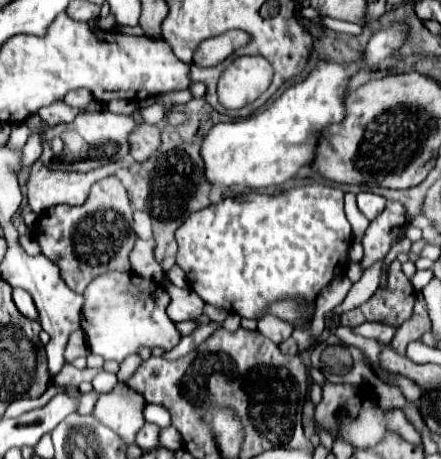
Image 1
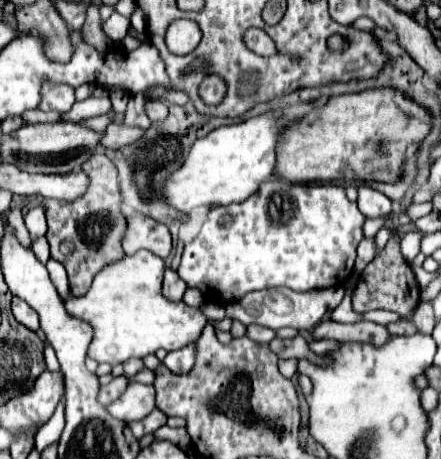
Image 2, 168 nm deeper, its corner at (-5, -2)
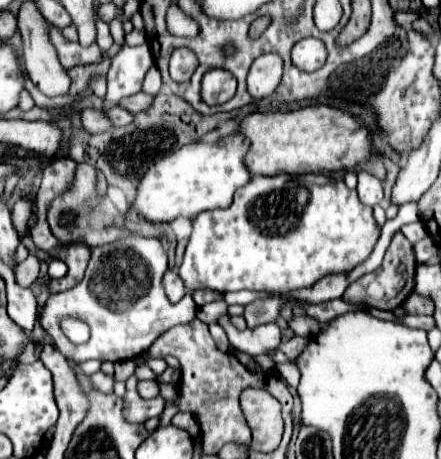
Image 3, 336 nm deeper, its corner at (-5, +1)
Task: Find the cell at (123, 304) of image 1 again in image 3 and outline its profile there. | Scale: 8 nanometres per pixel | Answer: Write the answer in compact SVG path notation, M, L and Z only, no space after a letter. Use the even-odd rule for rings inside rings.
M128 237L110 245L94 247L84 279L64 293L54 293L46 301L40 313L40 325L52 335L56 349L76 359L78 363L88 359L98 361L128 361L136 359L150 349L150 345L170 327L188 325L196 319L198 305L192 295L186 293L176 305L168 301L162 289L162 275L168 269L168 257L158 239ZM144 263L144 265L140 265ZM142 269L146 273L142 273ZM72 315L84 319L90 325L90 339L82 347L72 347L60 331L60 319Z

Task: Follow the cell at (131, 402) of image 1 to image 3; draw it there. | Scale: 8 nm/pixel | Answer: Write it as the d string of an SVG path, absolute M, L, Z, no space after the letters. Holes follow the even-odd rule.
M140 381L138 383L138 393L140 393L142 399L158 397L158 383L156 381Z

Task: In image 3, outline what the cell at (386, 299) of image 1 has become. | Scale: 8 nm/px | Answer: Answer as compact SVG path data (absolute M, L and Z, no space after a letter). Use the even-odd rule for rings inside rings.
M398 231L394 233L392 237L392 243L384 255L384 261L380 265L380 269L372 271L372 273L366 273L362 275L356 283L352 283L342 299L346 303L368 303L372 307L378 307L378 309L388 309L392 311L394 307L402 305L408 295L414 291L414 273L416 273L416 259L414 259L414 251L412 251L412 245L408 243L408 239Z

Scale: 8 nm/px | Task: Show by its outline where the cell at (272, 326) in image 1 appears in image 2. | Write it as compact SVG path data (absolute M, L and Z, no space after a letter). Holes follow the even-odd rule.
M250 324L250 326L246 326L246 336L252 338L254 342L268 344L274 338L274 332L270 328L264 328L264 326L258 326L258 324Z

